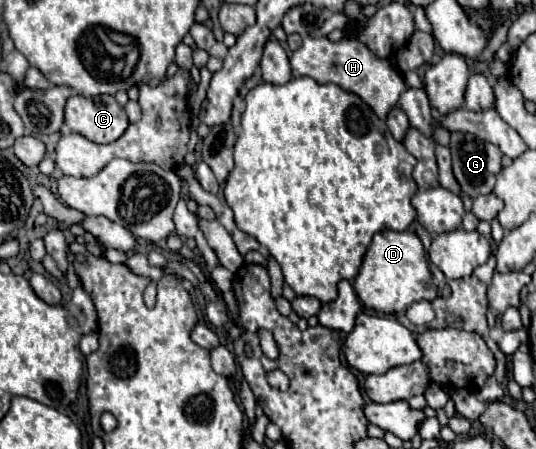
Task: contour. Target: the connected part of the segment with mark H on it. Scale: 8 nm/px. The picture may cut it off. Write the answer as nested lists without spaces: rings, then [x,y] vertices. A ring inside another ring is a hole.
[[[326,36],[320,38],[304,38],[302,46],[290,56],[292,76],[310,76],[318,80],[320,84],[332,82],[340,88],[344,88],[350,94],[356,94],[362,98],[380,120],[386,120],[386,114],[390,108],[398,104],[398,96],[402,94],[402,88],[408,88],[400,76],[400,72],[390,64],[390,60],[374,56],[362,42],[356,38],[342,38],[340,42],[332,42]]]

